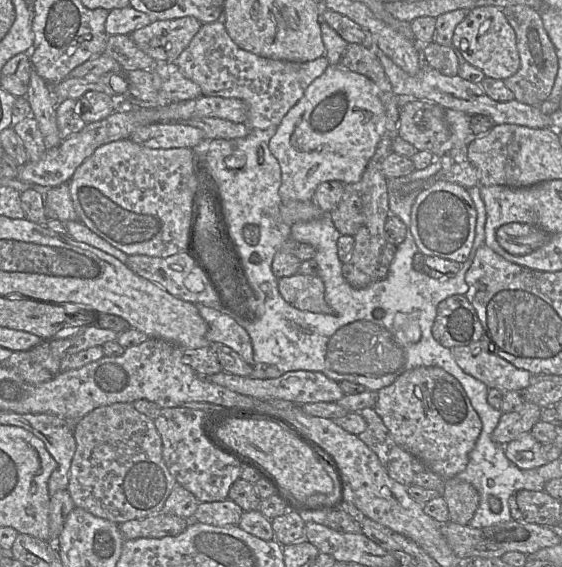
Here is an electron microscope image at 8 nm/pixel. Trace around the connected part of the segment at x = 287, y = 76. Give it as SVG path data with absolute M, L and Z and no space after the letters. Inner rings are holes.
M219 21L202 24L175 63L182 74L198 84L204 96L239 98L248 105L250 129L279 126L287 112L302 98L308 86L330 66L325 56L308 62L273 60L238 47Z

